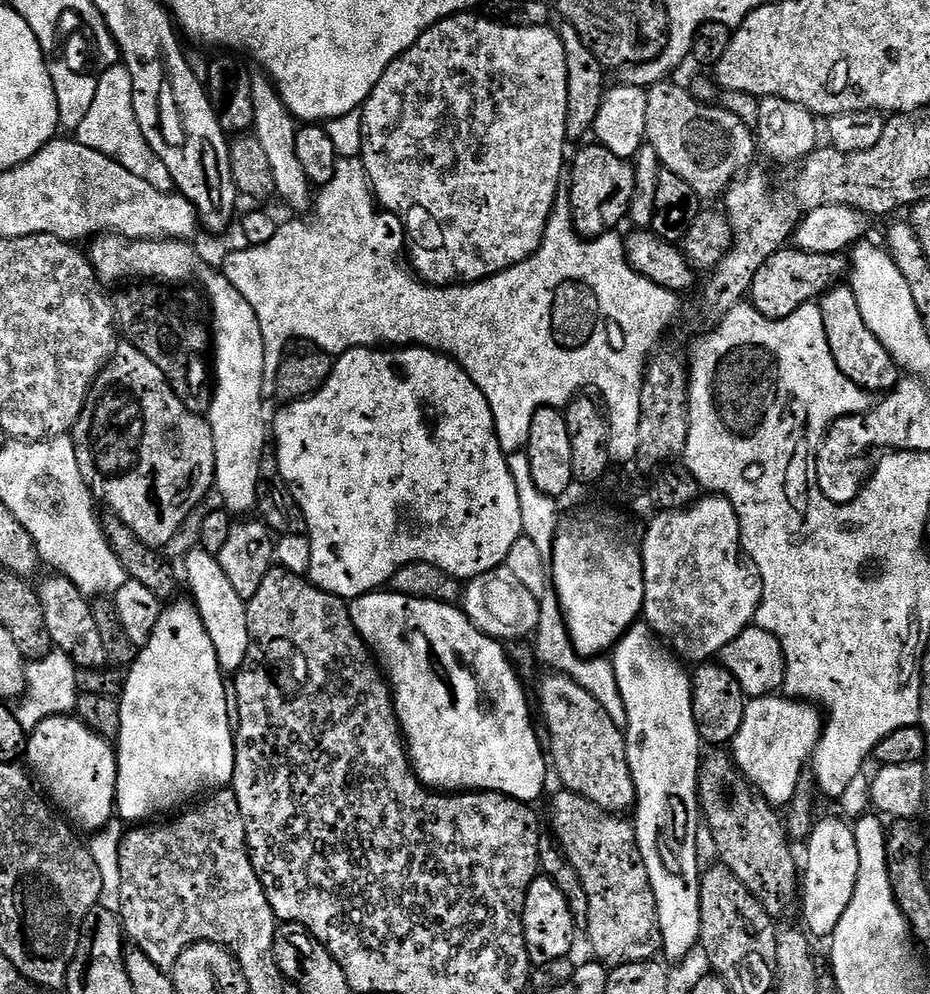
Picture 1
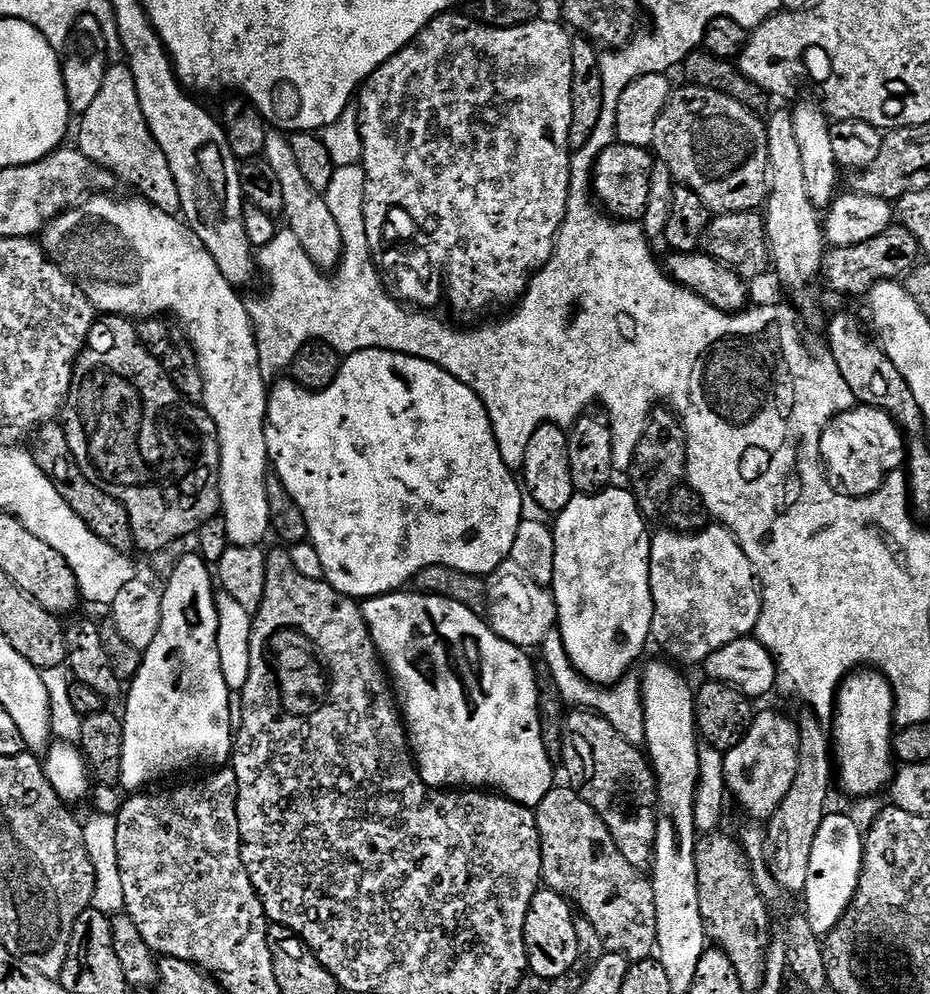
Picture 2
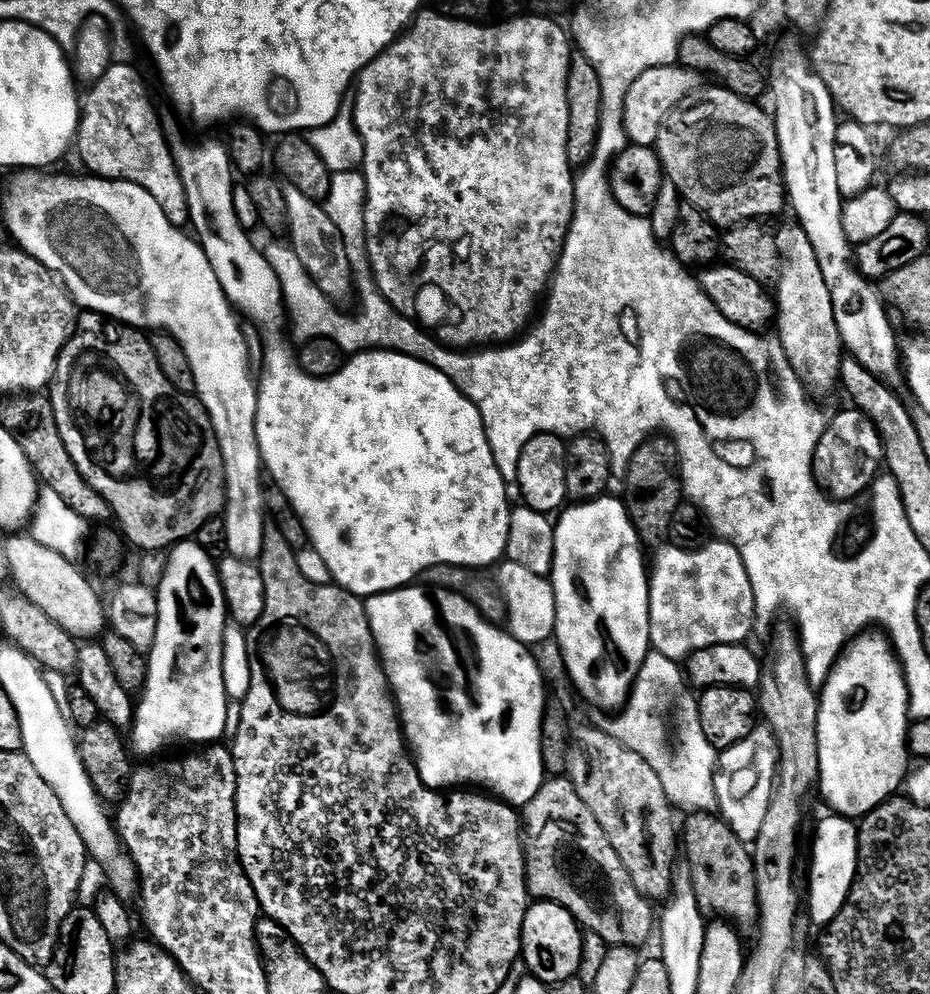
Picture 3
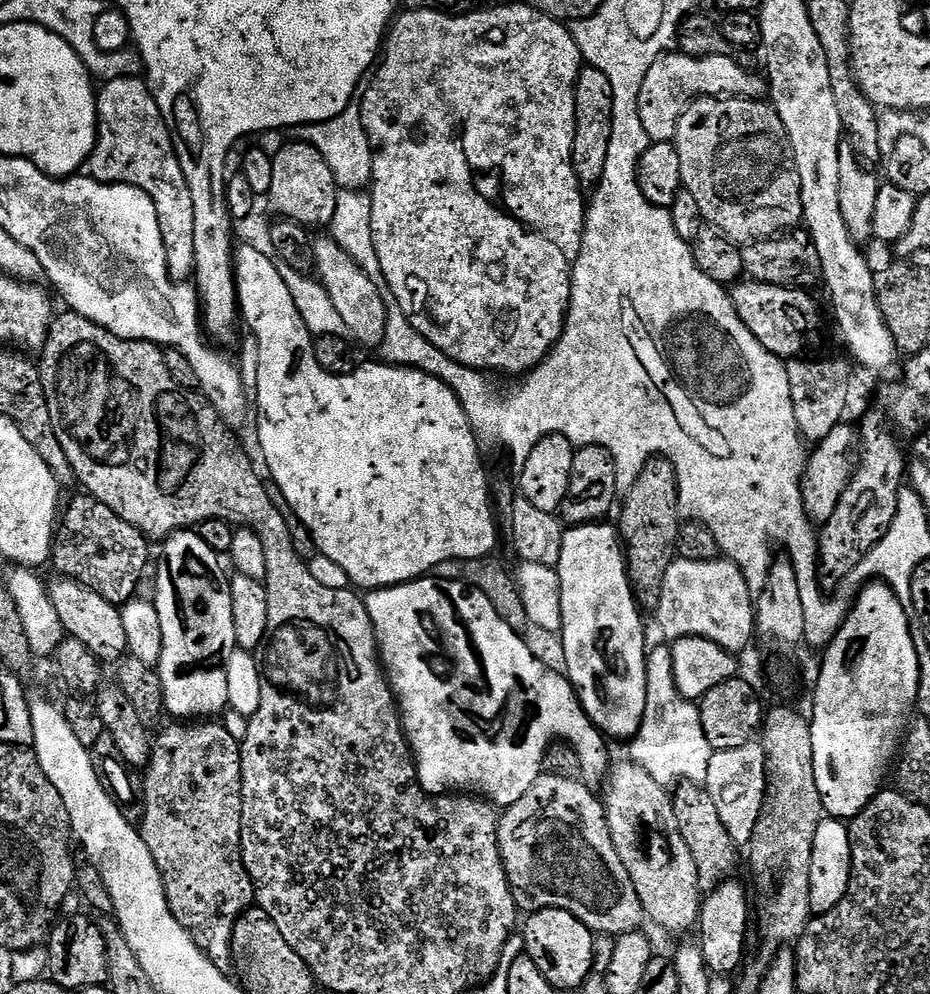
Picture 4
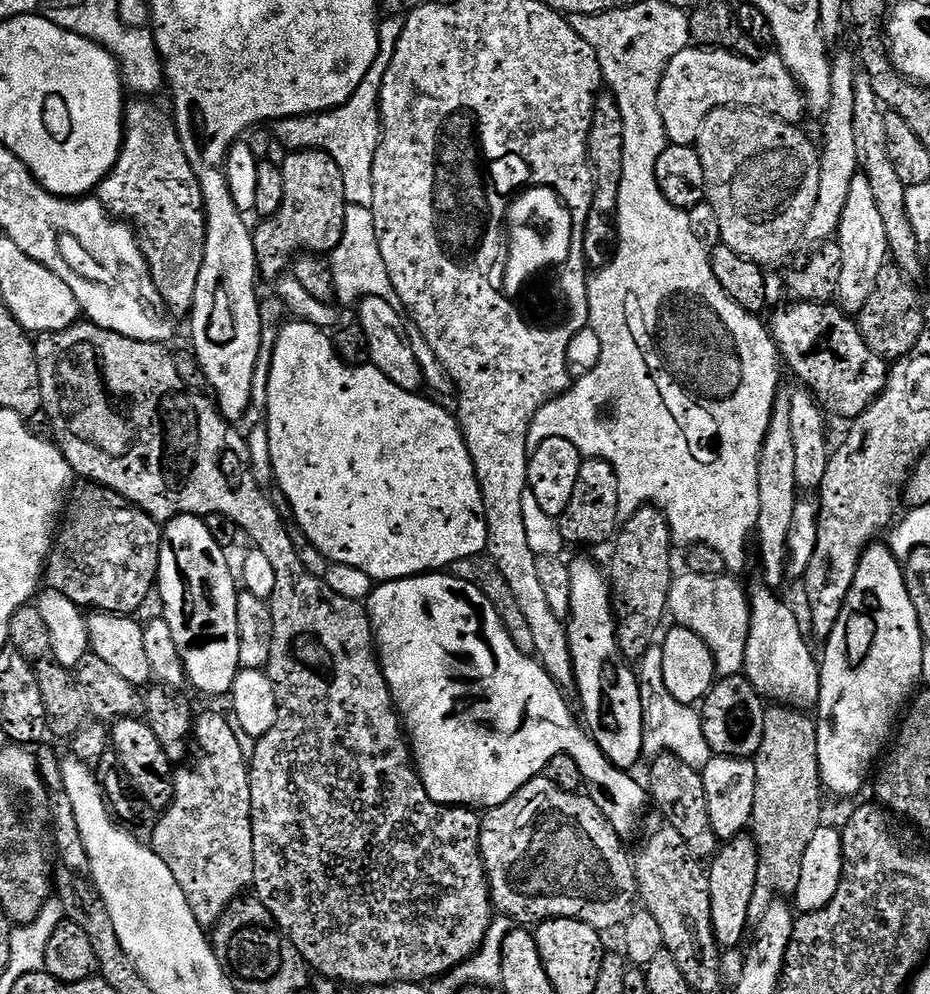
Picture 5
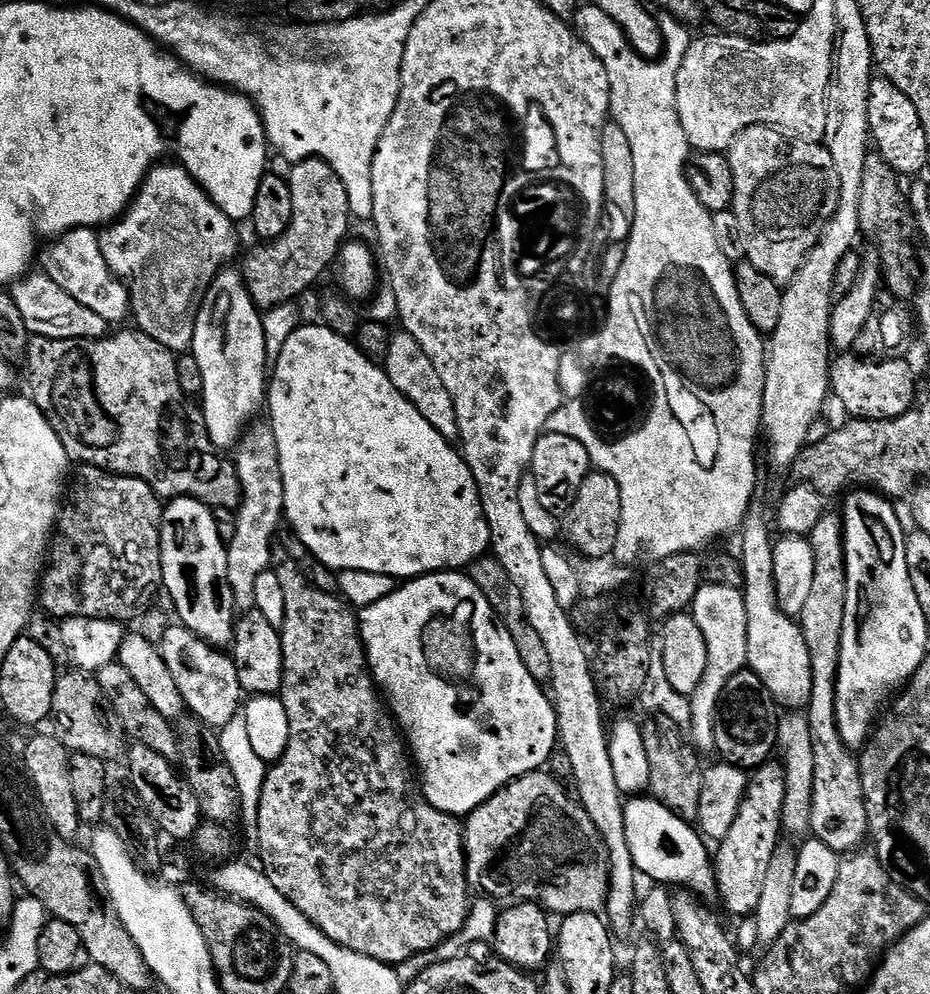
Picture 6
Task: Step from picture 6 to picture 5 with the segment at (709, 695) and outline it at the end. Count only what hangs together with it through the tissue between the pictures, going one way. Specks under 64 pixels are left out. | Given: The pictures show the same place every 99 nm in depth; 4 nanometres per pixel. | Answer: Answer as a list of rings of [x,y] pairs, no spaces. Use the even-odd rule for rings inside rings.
[[[685,571],[684,576],[677,575],[672,582],[672,589],[668,591],[668,612],[677,625],[682,628],[694,630],[706,646],[710,646],[712,657],[716,663],[717,673],[721,677],[738,676],[744,672],[746,662],[747,636],[750,634],[751,610],[749,608],[748,593],[745,585],[740,585],[735,575],[707,576]]]

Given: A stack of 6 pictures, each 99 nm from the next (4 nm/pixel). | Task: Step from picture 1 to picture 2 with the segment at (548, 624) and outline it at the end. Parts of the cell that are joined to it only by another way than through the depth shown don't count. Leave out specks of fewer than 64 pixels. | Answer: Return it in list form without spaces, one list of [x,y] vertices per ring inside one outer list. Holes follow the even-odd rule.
[[[556,630],[546,634],[542,645],[543,652],[544,664],[548,667],[549,674],[552,675],[552,684],[560,691],[561,698],[566,703],[572,704],[568,706],[579,706],[581,709],[597,712],[599,716],[606,718],[606,722],[610,722],[614,730],[618,730],[618,734],[622,734],[622,738],[626,738],[626,742],[637,746],[644,744],[644,731],[646,730],[644,693],[639,675],[629,674],[611,686],[590,682],[570,662],[566,654],[566,646],[562,642],[559,631]]]

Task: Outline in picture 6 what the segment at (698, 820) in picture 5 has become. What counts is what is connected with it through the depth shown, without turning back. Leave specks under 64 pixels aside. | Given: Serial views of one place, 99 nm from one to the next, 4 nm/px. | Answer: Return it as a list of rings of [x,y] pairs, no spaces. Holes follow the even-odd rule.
[[[652,714],[647,718],[649,720],[643,721],[640,733],[642,742],[646,746],[646,762],[650,762],[648,788],[651,795],[659,804],[681,816],[683,820],[695,821],[702,798],[705,765],[700,765],[699,758],[701,759],[701,757],[698,755],[697,749],[690,743],[683,727],[663,715]]]

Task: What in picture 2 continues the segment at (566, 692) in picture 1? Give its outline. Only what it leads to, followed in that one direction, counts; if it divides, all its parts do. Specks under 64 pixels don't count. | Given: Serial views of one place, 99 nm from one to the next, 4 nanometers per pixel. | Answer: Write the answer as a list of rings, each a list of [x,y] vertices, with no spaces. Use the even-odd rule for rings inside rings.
[[[569,712],[564,724],[564,768],[572,779],[571,787],[600,815],[614,838],[614,846],[630,866],[643,869],[651,865],[658,815],[656,774],[651,763],[637,745],[626,742],[597,712]]]

